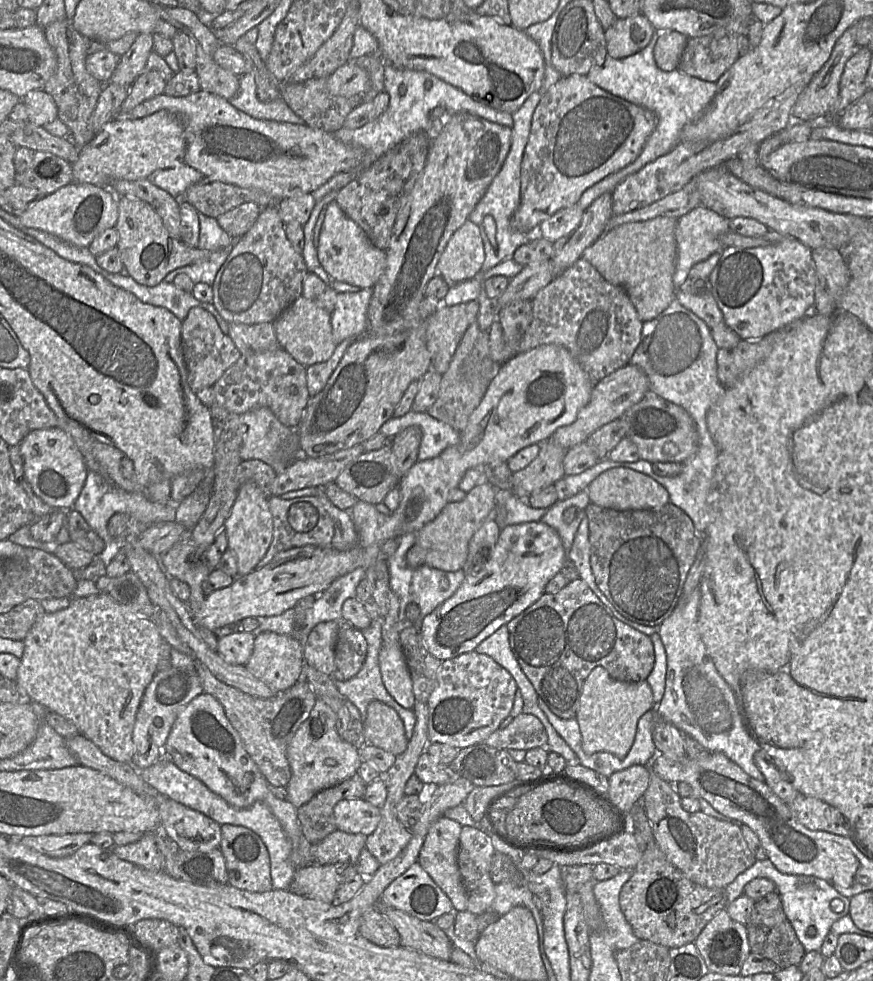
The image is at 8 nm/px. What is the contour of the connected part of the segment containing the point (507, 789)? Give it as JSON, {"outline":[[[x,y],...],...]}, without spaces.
{"outline":[[[516,779],[507,784],[492,787],[475,786],[467,795],[462,805],[476,822],[480,822],[485,816],[492,814],[493,806],[502,798],[509,795],[517,786]]]}

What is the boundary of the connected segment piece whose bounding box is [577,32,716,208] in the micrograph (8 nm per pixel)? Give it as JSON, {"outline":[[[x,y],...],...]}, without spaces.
{"outline":[[[655,32],[650,43],[638,53],[622,59],[608,56],[602,64],[595,65],[586,74],[587,78],[601,89],[653,111],[657,116],[657,124],[640,153],[631,163],[583,192],[577,202],[582,208],[587,208],[602,194],[611,193],[629,175],[675,147],[680,142],[680,134],[684,126],[701,115],[715,94],[716,84],[713,82],[688,76],[677,69],[669,72],[658,69],[653,58],[657,38],[658,32]]]}

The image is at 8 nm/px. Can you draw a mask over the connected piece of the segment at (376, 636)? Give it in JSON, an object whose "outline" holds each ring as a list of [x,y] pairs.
{"outline":[[[382,617],[371,621],[368,628],[361,630],[367,641],[367,655],[361,670],[352,679],[336,682],[341,695],[346,697],[359,711],[361,721],[366,716],[368,704],[379,700],[392,707],[403,721],[408,740],[411,738],[416,717],[411,709],[400,706],[387,692],[381,678],[379,668],[379,652],[382,647],[381,637]]]}

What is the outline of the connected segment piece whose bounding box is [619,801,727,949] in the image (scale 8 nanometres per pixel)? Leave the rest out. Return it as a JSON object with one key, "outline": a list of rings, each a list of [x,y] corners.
{"outline":[[[642,801],[634,805],[627,817],[627,830],[634,834],[642,856],[619,894],[619,905],[625,919],[639,940],[649,940],[669,949],[693,942],[714,915],[726,909],[725,890],[692,882],[668,861],[655,841]]]}

